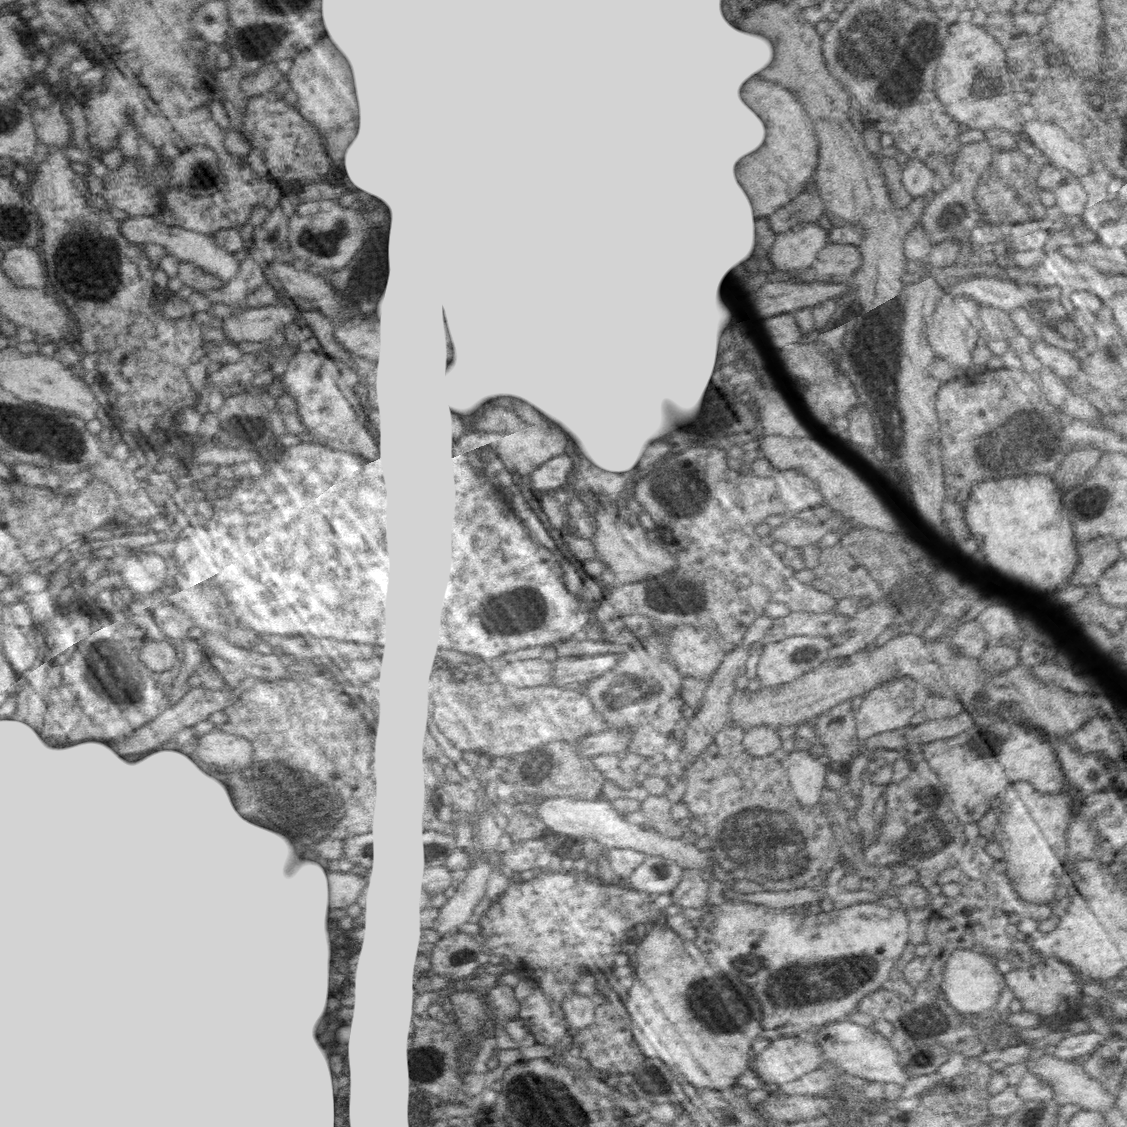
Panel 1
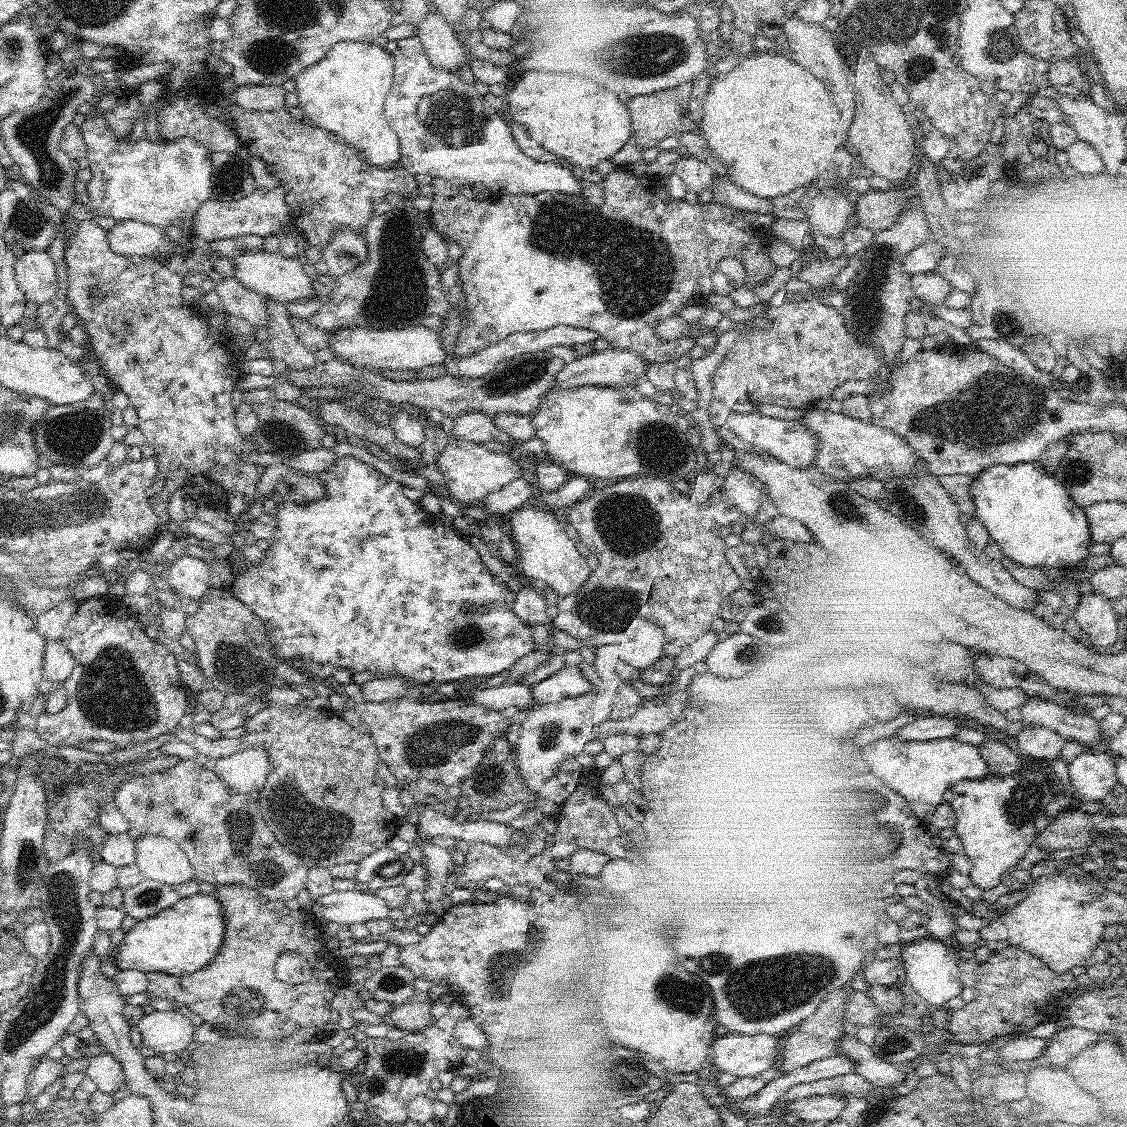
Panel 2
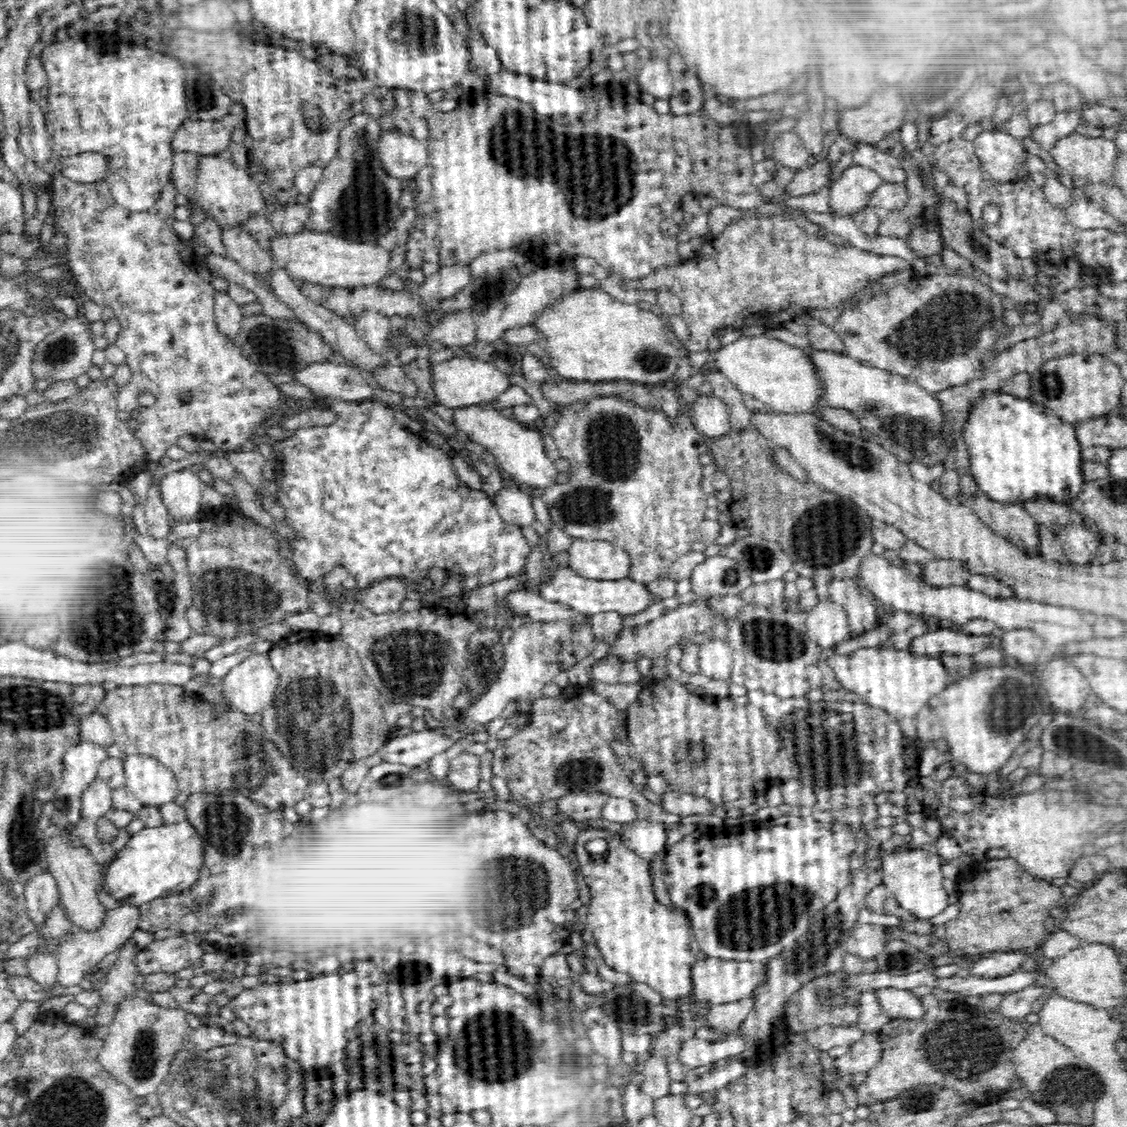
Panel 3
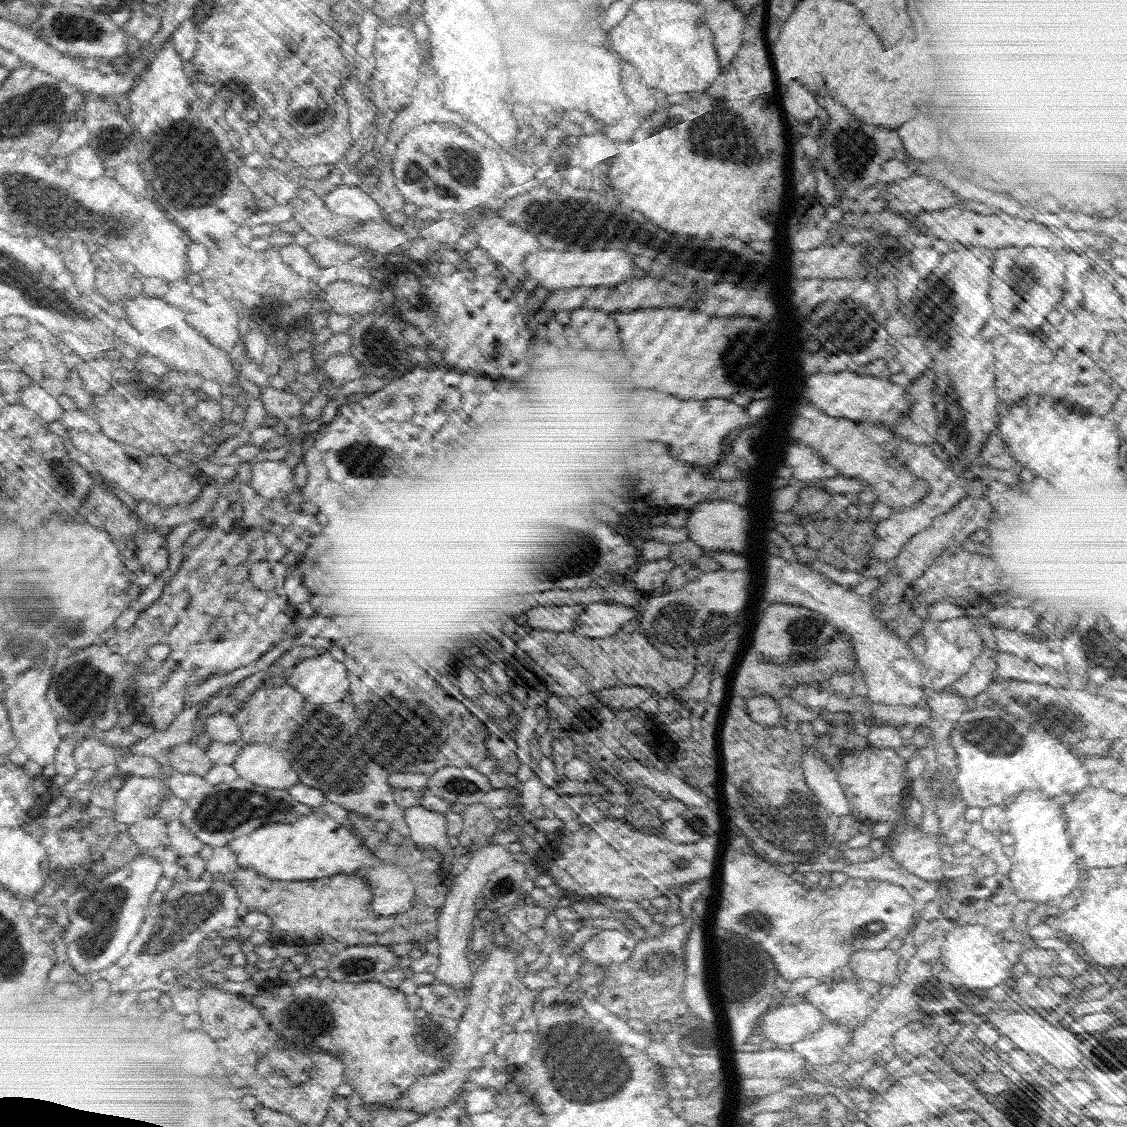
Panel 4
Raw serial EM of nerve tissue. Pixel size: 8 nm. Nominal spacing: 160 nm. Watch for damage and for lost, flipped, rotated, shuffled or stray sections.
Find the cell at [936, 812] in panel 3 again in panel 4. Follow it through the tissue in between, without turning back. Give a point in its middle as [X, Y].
[1126, 914]

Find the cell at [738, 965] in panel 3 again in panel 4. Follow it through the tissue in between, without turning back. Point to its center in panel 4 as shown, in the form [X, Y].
[787, 1024]

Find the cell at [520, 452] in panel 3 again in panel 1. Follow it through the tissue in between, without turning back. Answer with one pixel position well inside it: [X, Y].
[621, 539]

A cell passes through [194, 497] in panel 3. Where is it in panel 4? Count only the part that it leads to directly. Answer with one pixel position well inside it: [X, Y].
[273, 481]

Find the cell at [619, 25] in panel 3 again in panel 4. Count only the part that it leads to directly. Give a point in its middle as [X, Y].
[753, 80]

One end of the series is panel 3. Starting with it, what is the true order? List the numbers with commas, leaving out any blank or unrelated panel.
3, 2, 1, 4

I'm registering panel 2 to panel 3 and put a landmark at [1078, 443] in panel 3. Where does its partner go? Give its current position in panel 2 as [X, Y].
[1106, 528]

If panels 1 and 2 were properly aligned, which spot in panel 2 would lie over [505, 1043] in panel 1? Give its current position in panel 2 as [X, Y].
[459, 1067]

